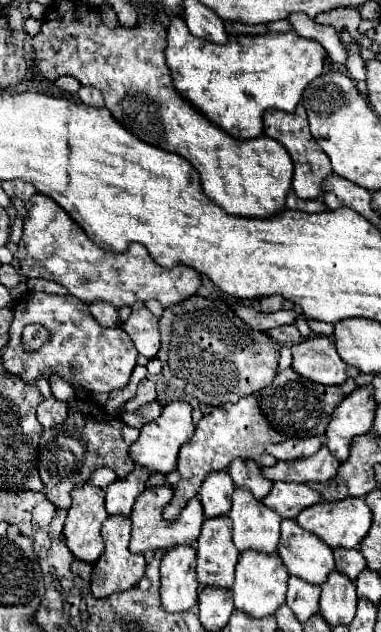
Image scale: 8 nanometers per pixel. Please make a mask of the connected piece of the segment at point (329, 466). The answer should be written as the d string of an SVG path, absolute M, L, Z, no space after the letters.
M323 445L315 455L297 461L279 461L273 467L261 467L261 473L269 481L293 481L293 483L325 483L337 475L339 461Z

